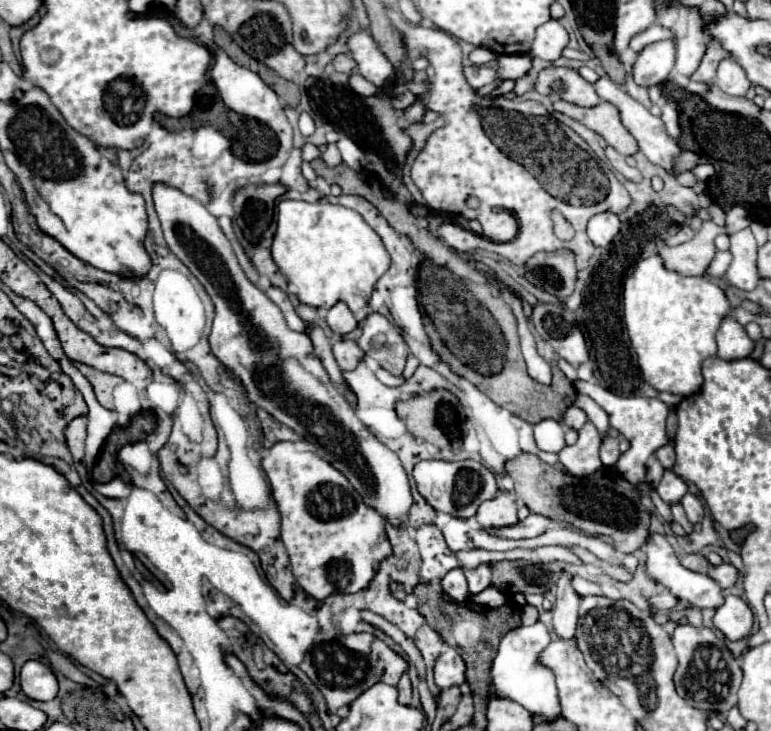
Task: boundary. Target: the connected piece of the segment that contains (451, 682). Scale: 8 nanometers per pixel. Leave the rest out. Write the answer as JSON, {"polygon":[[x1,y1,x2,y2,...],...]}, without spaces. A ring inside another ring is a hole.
{"polygon":[[447,648,437,658,437,664,433,670,435,670,435,682,441,690,451,688,451,686,459,686,461,682,465,682,465,662,457,654,455,648]]}

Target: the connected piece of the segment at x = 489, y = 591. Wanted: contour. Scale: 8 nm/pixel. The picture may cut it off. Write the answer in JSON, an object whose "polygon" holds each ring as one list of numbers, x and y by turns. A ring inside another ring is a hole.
{"polygon":[[490,586,478,595,470,594,469,601,486,605,491,608,497,608,507,603,508,594,505,595,500,590,497,590,495,587]]}

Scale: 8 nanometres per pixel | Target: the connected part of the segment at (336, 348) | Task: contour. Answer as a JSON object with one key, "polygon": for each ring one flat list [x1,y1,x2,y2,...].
{"polygon":[[339,340,333,344,333,354,337,358,337,364,341,366,341,370,353,370,357,368,357,364,363,360,363,352,361,348,353,342,353,340]]}

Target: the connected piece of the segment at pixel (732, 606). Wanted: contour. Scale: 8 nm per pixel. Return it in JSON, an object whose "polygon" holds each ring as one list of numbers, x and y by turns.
{"polygon":[[727,596,725,604,715,612,713,622,727,640,743,640,753,630,753,612,743,598]]}

